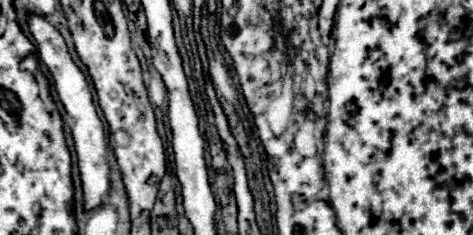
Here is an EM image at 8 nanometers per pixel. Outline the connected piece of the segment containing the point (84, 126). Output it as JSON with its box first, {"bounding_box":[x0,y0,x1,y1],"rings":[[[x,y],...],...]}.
{"bounding_box":[30,16,110,210],"rings":[[[30,16],[30,32],[32,32],[32,36],[38,44],[38,52],[40,52],[42,62],[48,66],[48,70],[54,78],[54,86],[56,86],[60,102],[64,104],[64,108],[70,108],[70,116],[74,118],[72,137],[78,157],[80,176],[82,176],[84,208],[92,210],[92,208],[102,204],[102,198],[106,198],[108,190],[110,190],[110,180],[108,180],[110,170],[108,170],[108,164],[104,160],[104,154],[108,150],[108,142],[106,142],[106,136],[104,136],[104,126],[102,126],[102,122],[96,114],[92,92],[90,92],[90,86],[86,82],[86,76],[74,64],[74,60],[68,52],[68,46],[64,42],[64,38],[60,36],[60,32],[50,22],[46,22],[42,16]]]}

